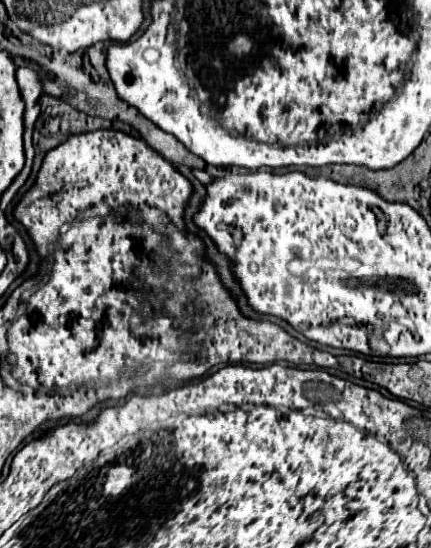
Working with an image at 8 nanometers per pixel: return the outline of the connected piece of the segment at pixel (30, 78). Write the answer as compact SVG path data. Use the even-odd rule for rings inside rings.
M20 67L16 71L16 81L22 93L22 99L28 103L36 103L38 105L38 97L42 95L42 87L36 79L36 73L30 67Z

